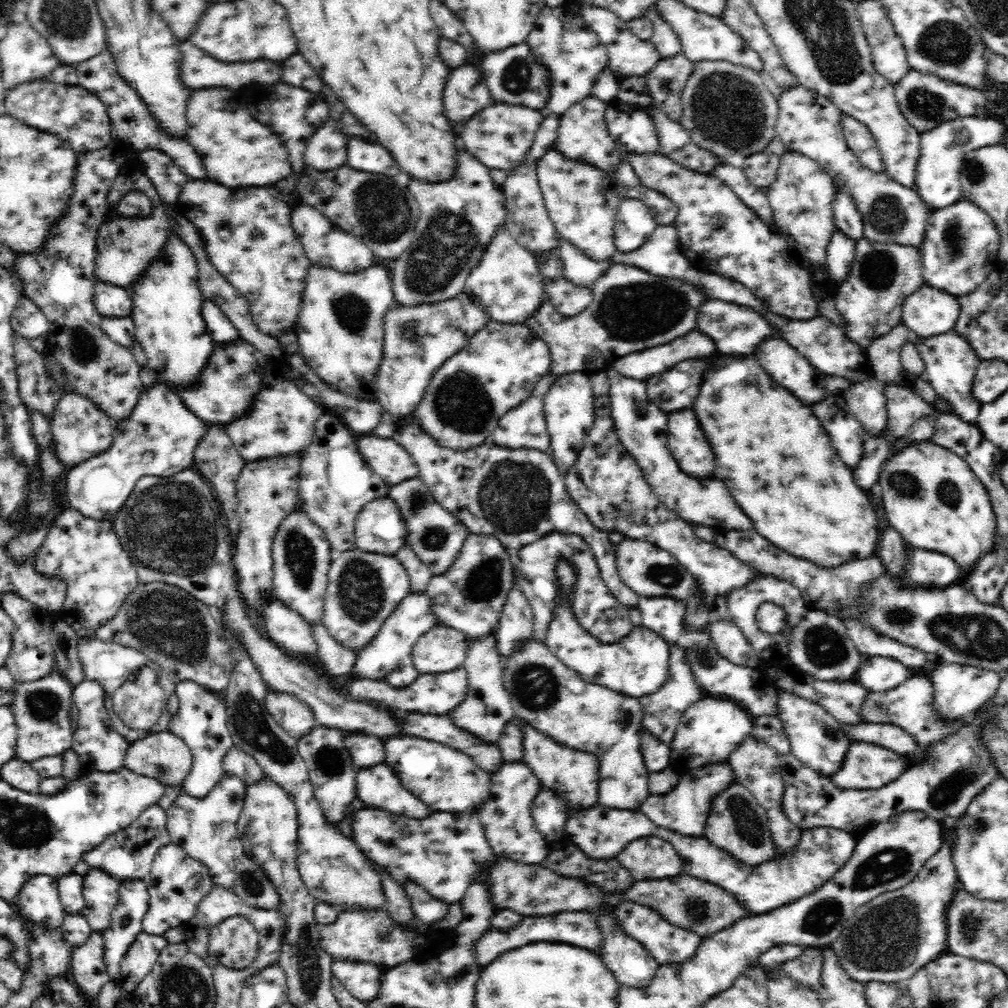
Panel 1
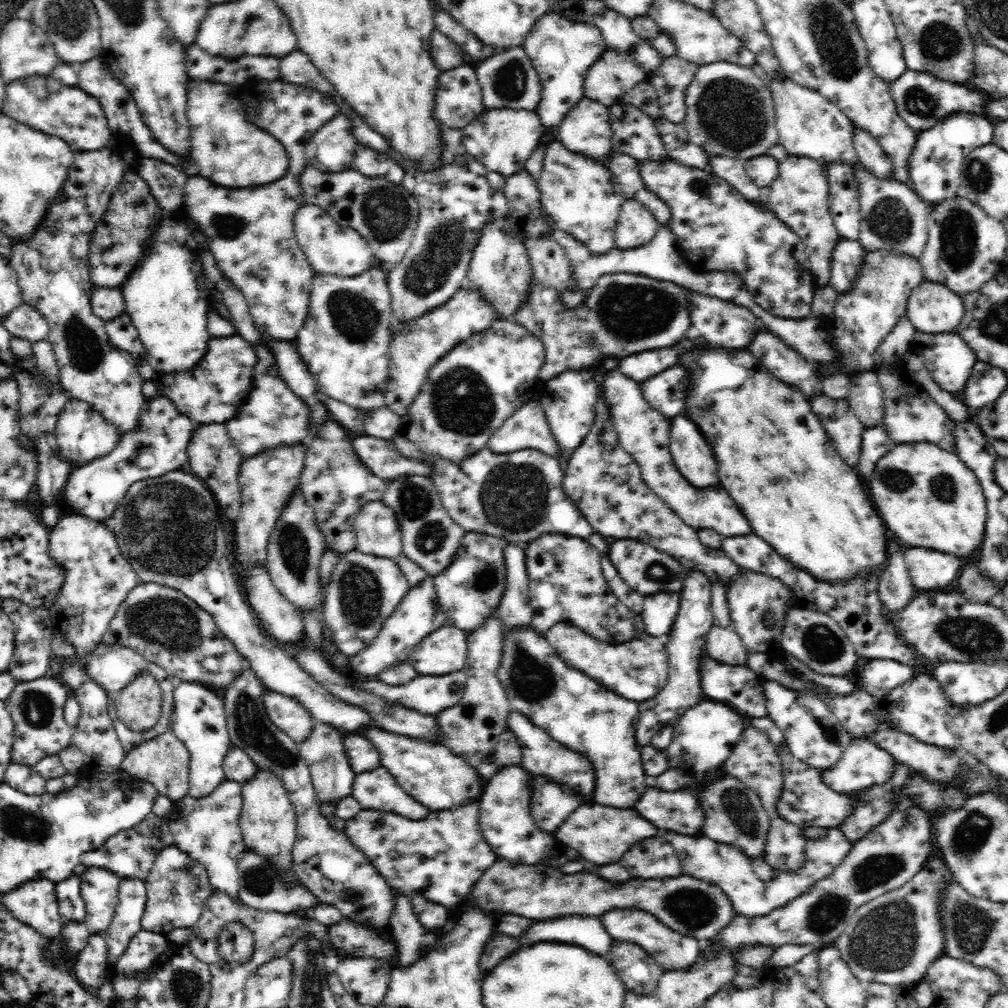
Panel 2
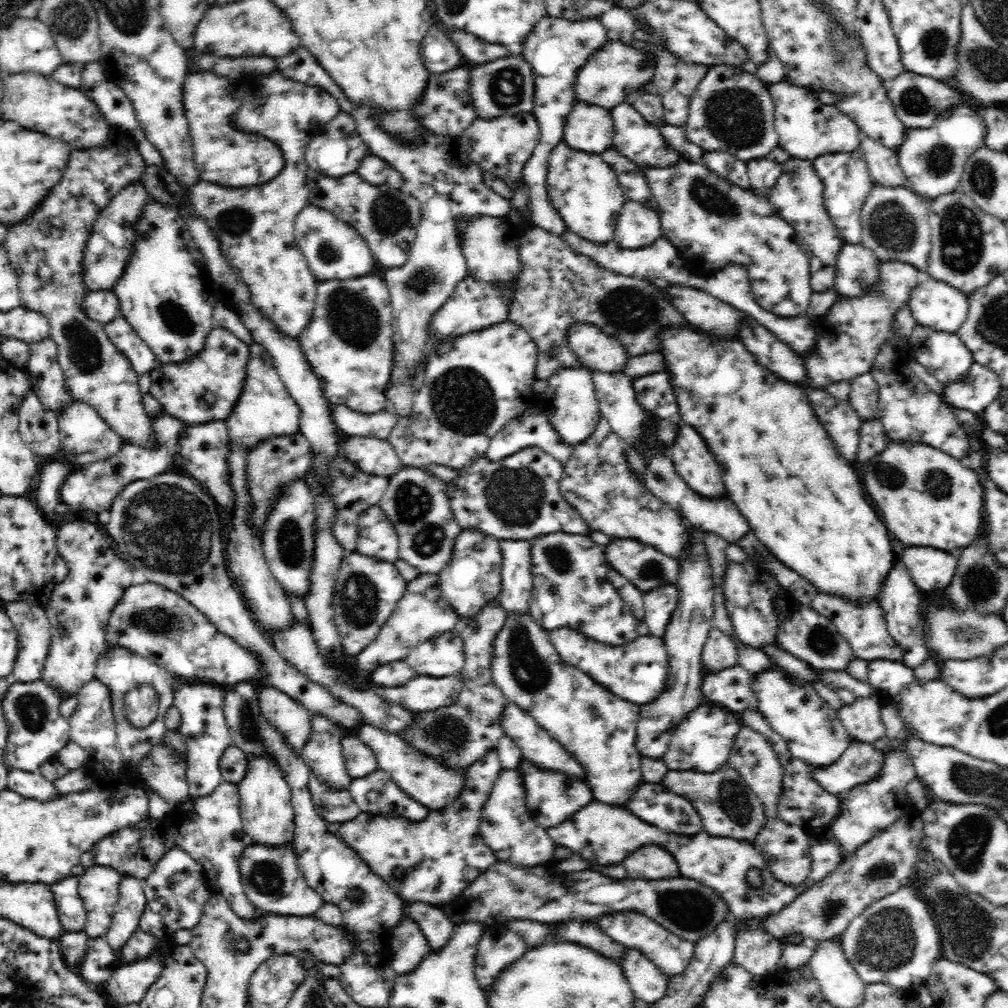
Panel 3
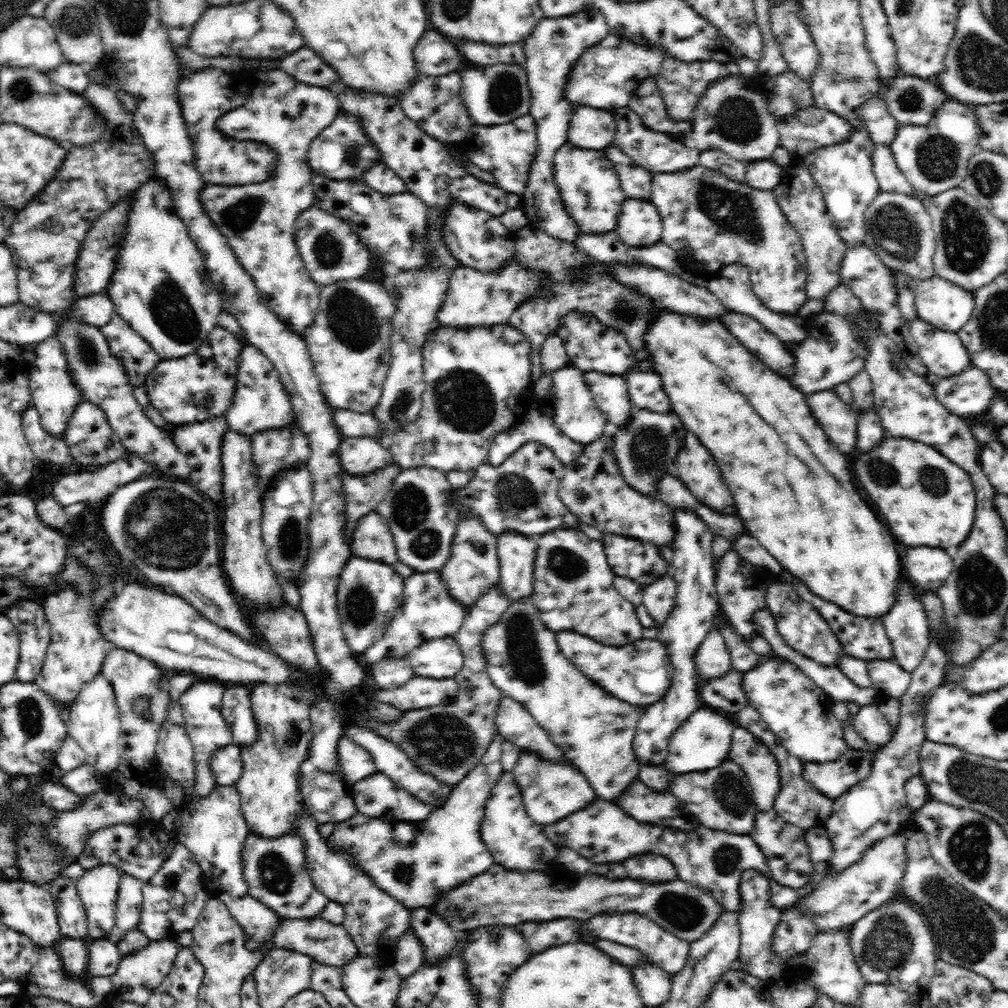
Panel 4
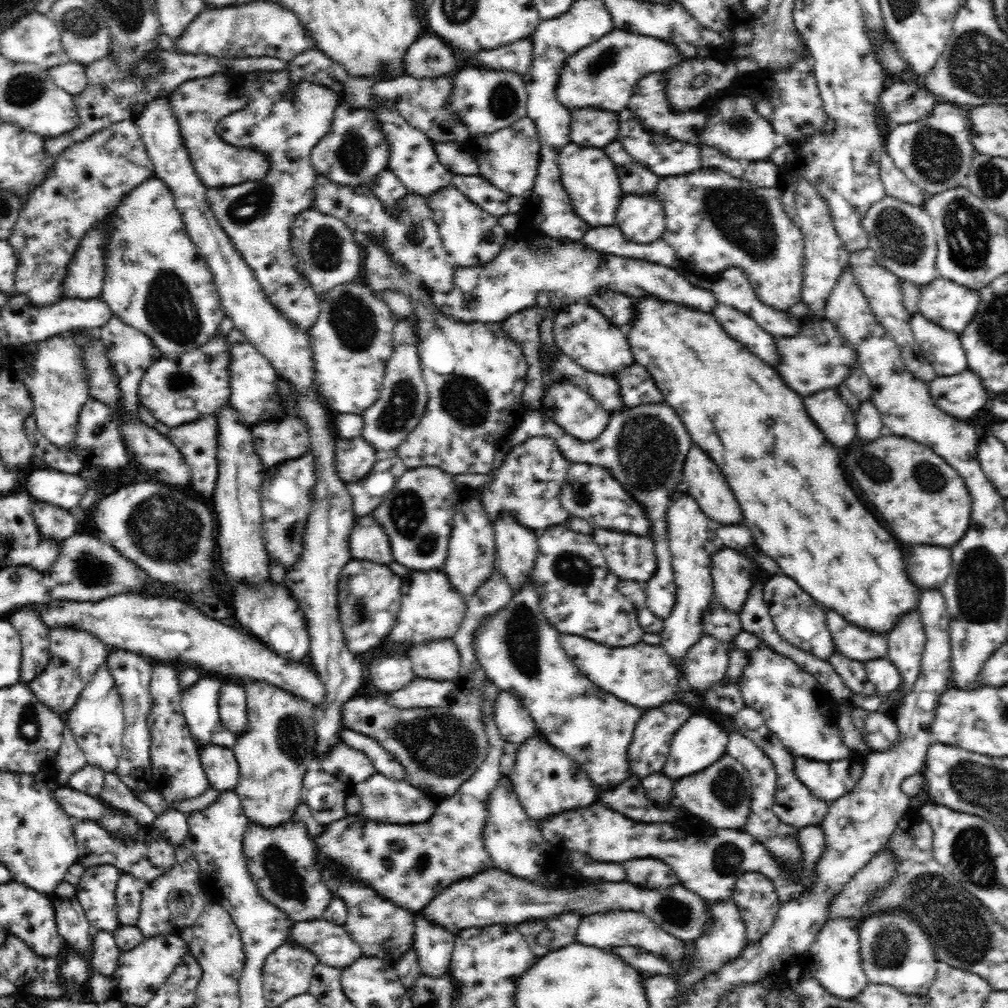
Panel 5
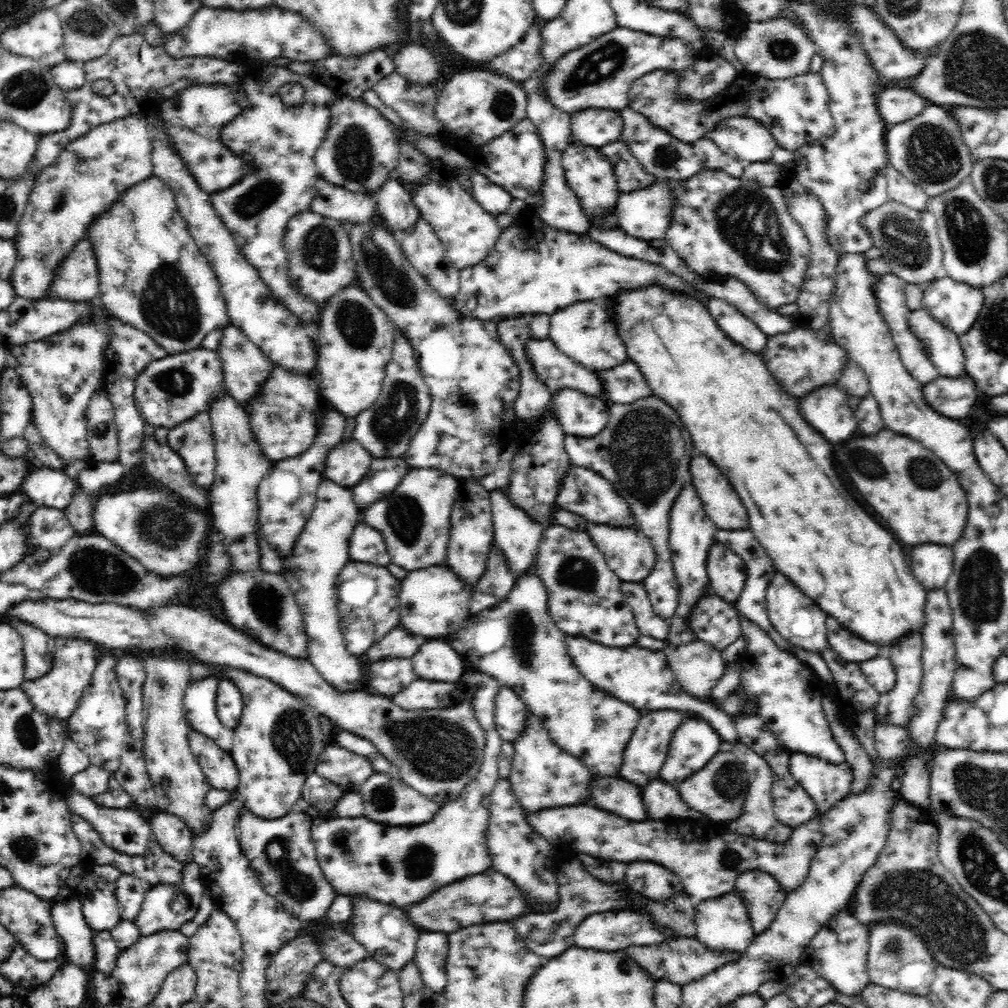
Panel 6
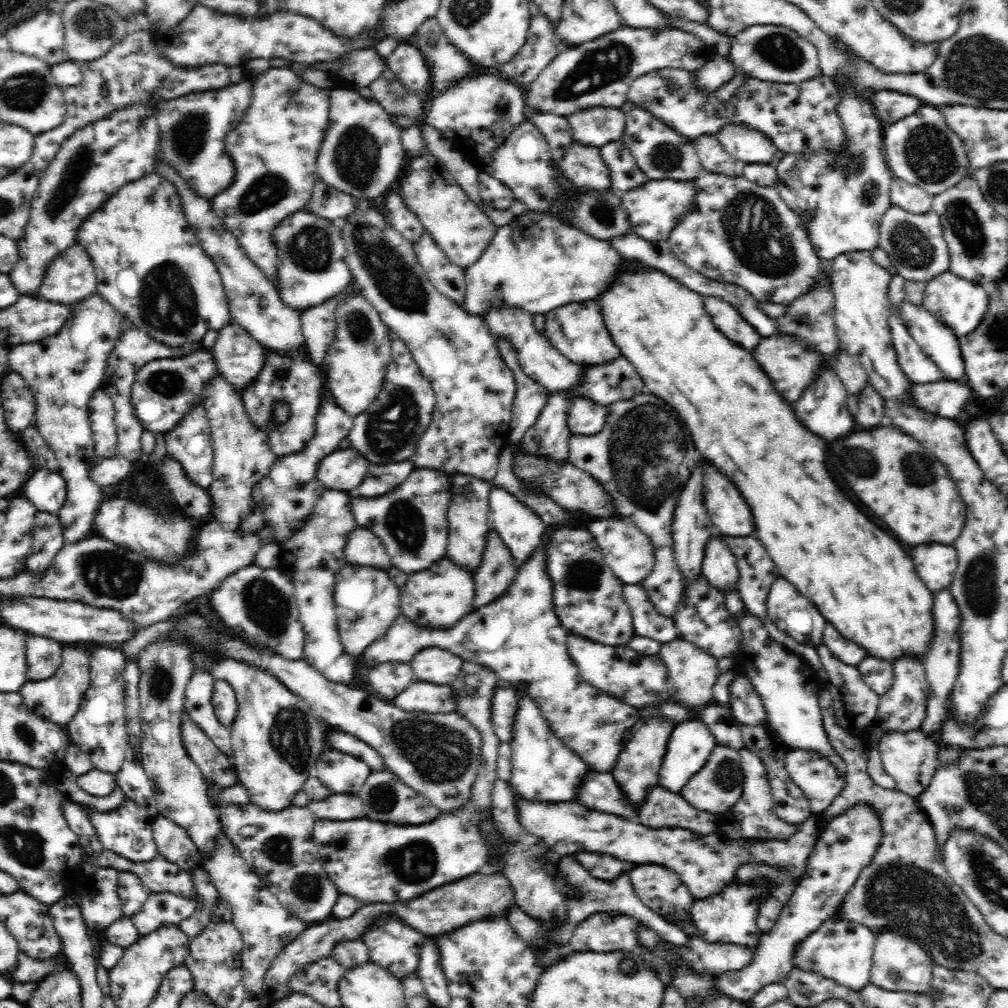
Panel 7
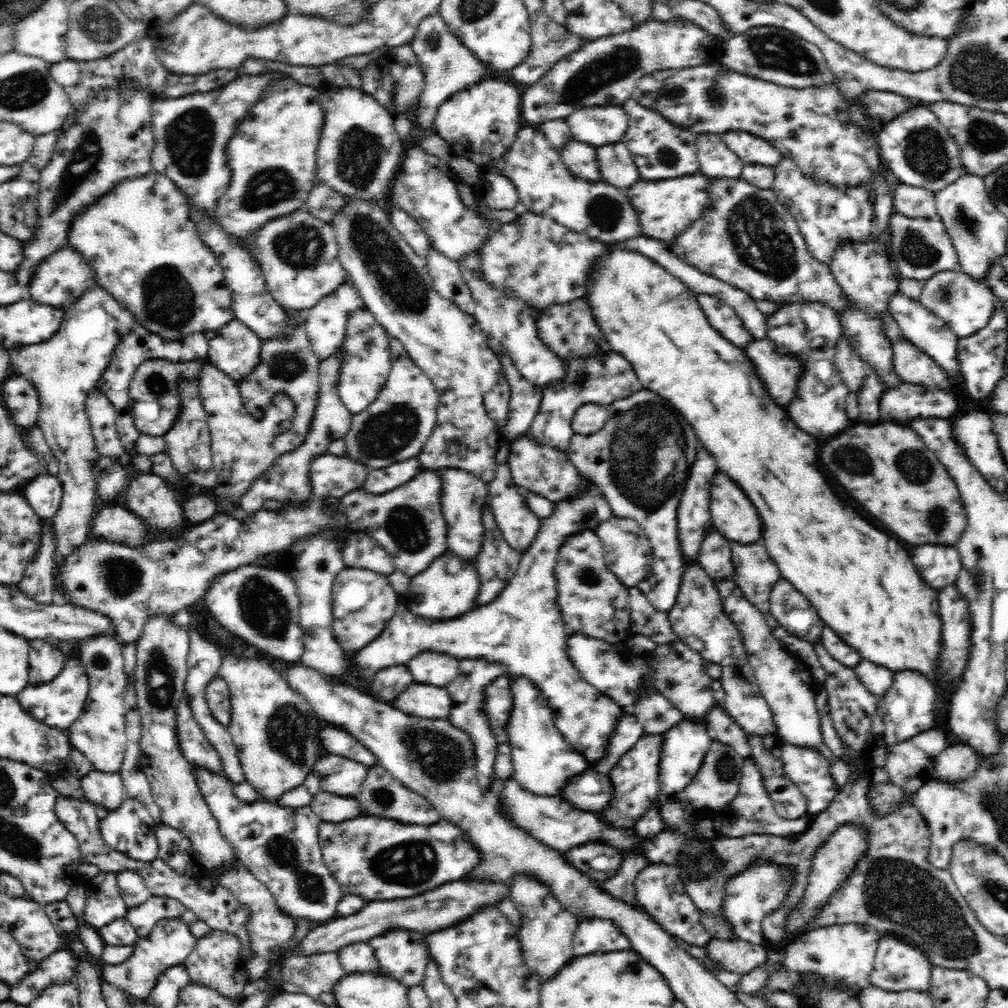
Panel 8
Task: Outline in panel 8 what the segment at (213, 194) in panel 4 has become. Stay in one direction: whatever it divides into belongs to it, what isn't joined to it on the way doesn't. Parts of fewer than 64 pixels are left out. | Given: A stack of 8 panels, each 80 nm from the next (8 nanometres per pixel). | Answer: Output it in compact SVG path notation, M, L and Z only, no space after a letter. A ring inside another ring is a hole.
M288 77L270 86L238 124L234 138L230 139L226 149L231 168L230 186L218 200L217 218L228 234L246 239L266 222L304 209L307 197L316 184L316 150L324 122L318 94L319 88L300 84Z

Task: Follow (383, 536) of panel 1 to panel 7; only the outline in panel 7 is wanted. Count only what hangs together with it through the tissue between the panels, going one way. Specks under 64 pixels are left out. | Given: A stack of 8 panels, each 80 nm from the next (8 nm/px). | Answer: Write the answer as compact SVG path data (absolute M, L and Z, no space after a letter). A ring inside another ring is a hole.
M362 528L350 532L344 548L344 558L347 564L370 566L386 572L393 567L390 555L380 539Z

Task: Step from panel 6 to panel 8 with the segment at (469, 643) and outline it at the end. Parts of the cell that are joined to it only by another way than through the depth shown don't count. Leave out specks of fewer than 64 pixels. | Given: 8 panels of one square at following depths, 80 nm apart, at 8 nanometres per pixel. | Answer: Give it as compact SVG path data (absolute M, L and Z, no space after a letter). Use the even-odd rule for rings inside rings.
M580 474L580 477L582 477L582 484L580 484L578 492L570 498L562 498L560 502L554 503L552 514L548 518L541 519L540 530L538 530L536 538L521 553L521 560L516 572L510 575L509 583L496 600L479 605L474 610L450 620L422 618L414 614L406 605L399 604L396 614L388 621L382 634L379 634L373 642L361 650L349 653L350 667L358 668L362 678L372 682L380 670L384 670L388 666L408 665L418 654L426 651L447 653L450 654L450 657L458 660L482 658L502 663L506 666L507 677L524 676L542 691L543 696L550 701L550 707L556 713L554 723L556 723L560 734L563 734L564 738L576 750L582 753L590 763L600 760L600 756L606 754L608 738L612 734L612 730L616 728L625 708L620 707L615 700L585 682L569 660L566 646L567 638L571 632L564 622L562 611L558 606L555 577L555 568L564 541L583 530L594 531L601 522L606 522L614 516L612 507L606 500L606 495L602 494L600 487L583 474Z

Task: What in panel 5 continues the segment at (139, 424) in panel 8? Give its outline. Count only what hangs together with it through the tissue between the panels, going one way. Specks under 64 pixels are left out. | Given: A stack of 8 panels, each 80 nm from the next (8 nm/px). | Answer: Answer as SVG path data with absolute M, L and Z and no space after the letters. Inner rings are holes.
M212 337L206 344L186 351L175 358L162 356L153 362L141 376L137 397L142 410L152 413L155 421L171 429L198 420L204 414L213 414L229 404L230 353L225 337Z

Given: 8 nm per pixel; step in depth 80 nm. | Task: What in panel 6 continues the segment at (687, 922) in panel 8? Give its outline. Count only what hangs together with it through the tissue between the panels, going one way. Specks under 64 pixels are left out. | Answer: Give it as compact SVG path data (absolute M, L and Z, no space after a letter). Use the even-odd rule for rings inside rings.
M629 862L624 881L646 901L667 901L676 895L686 895L682 881L665 866L655 862Z

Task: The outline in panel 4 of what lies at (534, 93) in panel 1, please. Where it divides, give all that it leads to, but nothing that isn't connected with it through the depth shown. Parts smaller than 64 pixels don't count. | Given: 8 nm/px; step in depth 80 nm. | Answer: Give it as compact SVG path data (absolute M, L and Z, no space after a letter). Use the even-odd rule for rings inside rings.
M506 64L483 66L483 68L468 66L461 70L460 80L458 96L462 97L462 105L466 107L472 126L498 126L529 115L530 91L523 66Z

